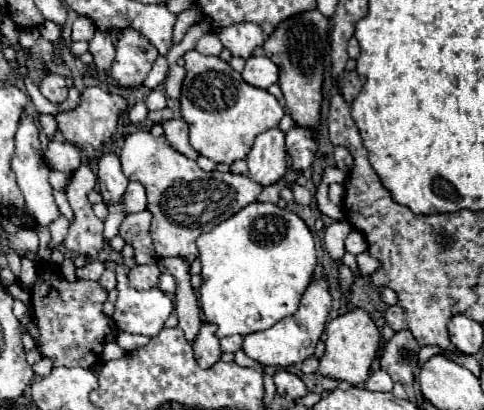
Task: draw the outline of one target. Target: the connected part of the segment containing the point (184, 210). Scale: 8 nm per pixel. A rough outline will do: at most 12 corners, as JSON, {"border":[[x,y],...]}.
{"border":[[129,134],[123,174],[147,190],[161,258],[255,202],[245,174],[203,172],[165,136]]}

